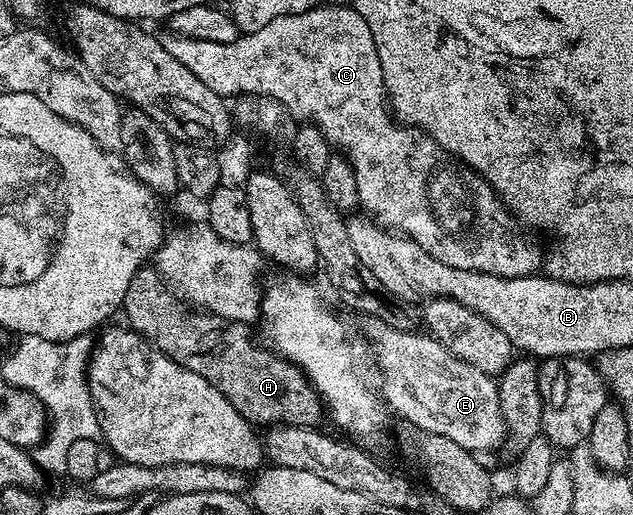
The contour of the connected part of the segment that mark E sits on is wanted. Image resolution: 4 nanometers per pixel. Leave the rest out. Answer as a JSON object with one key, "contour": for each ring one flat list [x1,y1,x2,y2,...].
{"contour":[[362,316,360,320,361,333,369,340,373,361,381,372,380,396,390,410,393,408,402,417,402,422,443,435,470,451,502,444,505,420,499,407,497,381,490,374,463,363,463,359,455,359,428,332,396,329,382,317]]}

